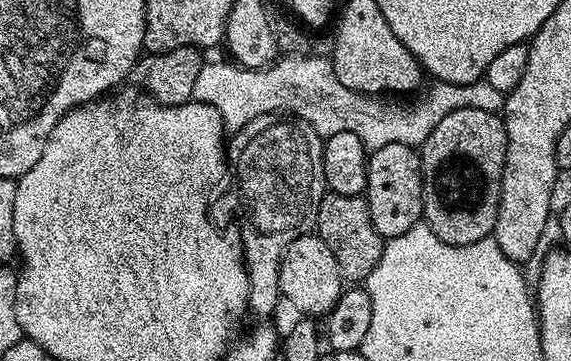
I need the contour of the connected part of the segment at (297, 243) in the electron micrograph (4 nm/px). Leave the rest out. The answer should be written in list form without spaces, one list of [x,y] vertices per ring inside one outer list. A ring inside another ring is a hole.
[[[318,234],[294,238],[280,260],[278,286],[283,303],[294,307],[308,318],[324,318],[338,302],[342,291],[340,267],[334,253]]]

